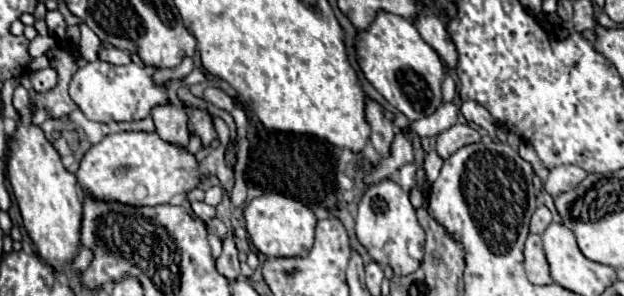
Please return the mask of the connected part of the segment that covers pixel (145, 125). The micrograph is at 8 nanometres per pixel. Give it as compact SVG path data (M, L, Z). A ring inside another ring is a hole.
M145 117L141 121L131 121L131 123L119 123L121 131L145 131L145 133L153 133L155 125L151 121L151 117Z

